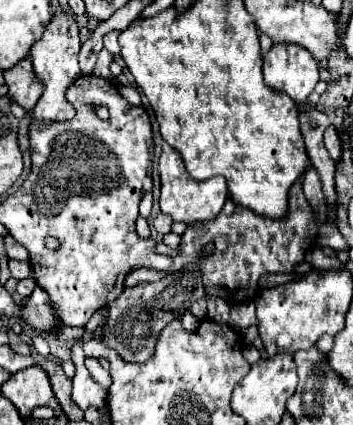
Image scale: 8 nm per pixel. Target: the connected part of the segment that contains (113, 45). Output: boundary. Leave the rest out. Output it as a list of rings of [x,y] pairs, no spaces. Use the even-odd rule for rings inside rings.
[[[110,31],[110,33],[106,33],[106,35],[104,35],[104,47],[106,47],[114,57],[116,57],[116,55],[120,55],[118,35],[120,35],[120,31]]]

